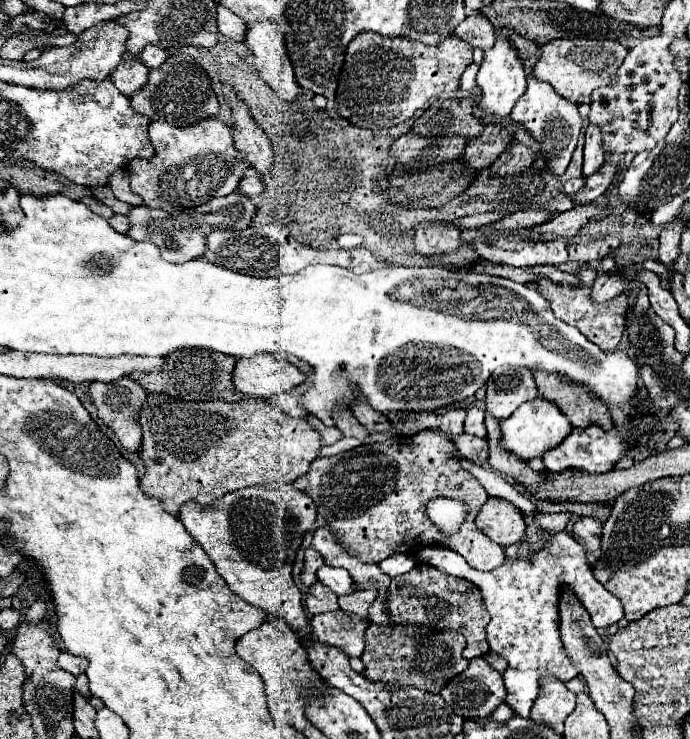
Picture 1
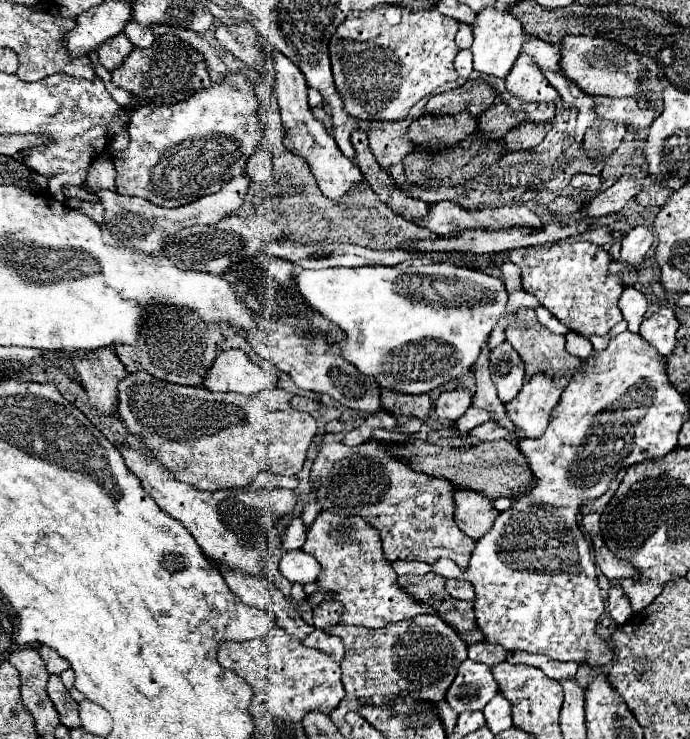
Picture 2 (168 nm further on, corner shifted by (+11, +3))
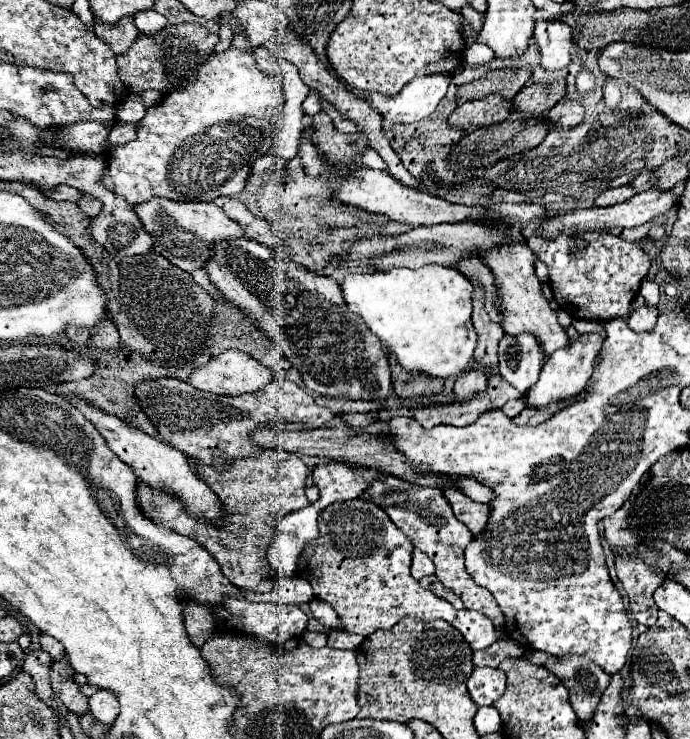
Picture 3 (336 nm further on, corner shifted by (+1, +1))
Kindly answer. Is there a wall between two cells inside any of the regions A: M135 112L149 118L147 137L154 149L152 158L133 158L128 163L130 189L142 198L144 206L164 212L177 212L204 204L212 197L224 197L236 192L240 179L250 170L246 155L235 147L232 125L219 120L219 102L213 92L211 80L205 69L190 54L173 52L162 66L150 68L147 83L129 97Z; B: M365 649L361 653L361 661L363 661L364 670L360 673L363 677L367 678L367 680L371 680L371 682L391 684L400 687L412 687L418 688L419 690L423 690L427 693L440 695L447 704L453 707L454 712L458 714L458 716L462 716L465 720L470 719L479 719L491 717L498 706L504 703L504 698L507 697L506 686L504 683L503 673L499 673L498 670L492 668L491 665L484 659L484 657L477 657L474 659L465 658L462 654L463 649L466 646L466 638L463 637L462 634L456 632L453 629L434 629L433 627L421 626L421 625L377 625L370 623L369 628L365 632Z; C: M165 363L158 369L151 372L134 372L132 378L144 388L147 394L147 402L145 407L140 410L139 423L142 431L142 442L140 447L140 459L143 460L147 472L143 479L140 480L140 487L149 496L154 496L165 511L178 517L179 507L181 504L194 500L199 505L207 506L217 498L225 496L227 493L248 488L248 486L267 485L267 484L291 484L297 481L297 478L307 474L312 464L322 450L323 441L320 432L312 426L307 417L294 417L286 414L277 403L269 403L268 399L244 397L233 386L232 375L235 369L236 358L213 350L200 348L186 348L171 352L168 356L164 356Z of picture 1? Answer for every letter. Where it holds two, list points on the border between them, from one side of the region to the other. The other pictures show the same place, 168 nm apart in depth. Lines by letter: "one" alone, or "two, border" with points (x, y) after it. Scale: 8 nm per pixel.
A: two, border (217, 116), (209, 115), (199, 121), (183, 126), (174, 125), (164, 120), (150, 121)
B: two, border (470, 661), (463, 671), (452, 678), (438, 692), (439, 694)
C: two, border (147, 392), (167, 393), (185, 400), (221, 399), (223, 401), (237, 401), (243, 396)

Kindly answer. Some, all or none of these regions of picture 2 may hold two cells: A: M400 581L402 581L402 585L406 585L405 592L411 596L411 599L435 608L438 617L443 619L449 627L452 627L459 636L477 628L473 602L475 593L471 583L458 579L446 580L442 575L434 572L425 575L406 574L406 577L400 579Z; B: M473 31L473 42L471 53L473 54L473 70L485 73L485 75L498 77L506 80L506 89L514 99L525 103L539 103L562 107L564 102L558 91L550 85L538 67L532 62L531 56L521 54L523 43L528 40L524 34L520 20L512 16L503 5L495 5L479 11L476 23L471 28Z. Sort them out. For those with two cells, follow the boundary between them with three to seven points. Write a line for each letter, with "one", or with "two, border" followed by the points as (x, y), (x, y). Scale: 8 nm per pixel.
A: two, border (447, 580), (445, 582), (445, 589), (450, 594), (472, 602)
B: two, border (520, 53), (512, 66), (505, 79)

